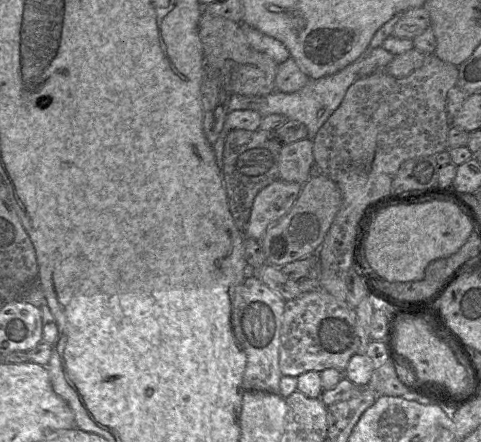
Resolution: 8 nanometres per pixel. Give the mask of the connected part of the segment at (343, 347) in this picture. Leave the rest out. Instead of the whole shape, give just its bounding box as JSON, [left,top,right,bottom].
[279,289,371,376]

